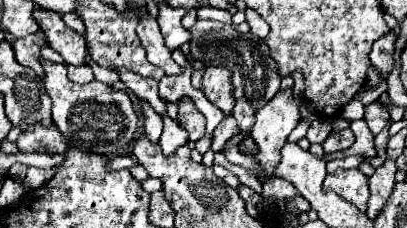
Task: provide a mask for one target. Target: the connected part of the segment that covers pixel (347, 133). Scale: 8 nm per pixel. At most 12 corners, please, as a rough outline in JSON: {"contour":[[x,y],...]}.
{"contour":[[350,128],[332,132],[324,152],[346,150],[354,144]]}

